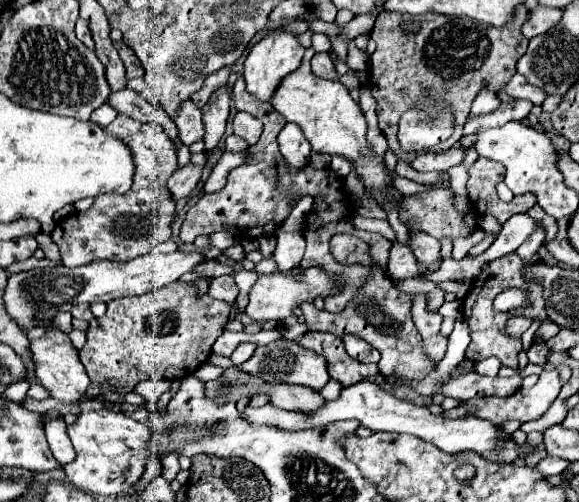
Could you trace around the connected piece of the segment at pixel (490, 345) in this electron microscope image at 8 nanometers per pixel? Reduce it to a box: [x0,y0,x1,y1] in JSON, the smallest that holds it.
[462,253,548,369]

